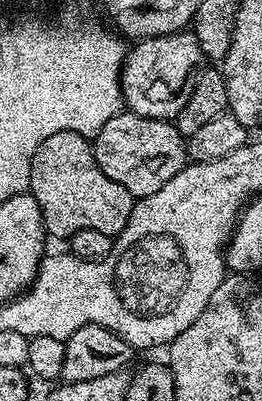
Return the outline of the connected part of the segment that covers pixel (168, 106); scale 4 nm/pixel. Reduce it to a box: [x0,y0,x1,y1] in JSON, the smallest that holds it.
[119,32,205,120]

